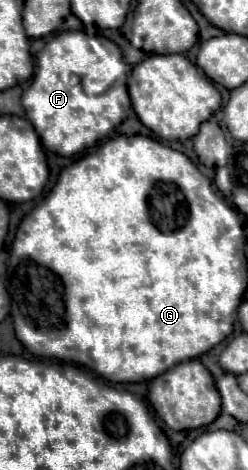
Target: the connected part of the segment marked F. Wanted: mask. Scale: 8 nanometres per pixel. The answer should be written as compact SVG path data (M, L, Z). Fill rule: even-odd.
M82 30L60 32L36 54L36 72L32 86L22 95L22 106L25 117L34 124L44 148L60 156L74 156L94 146L110 130L114 130L131 109L131 101L125 80L127 70L131 67L120 56L120 48L100 35L88 35ZM58 70L70 70L70 76L60 76Z

